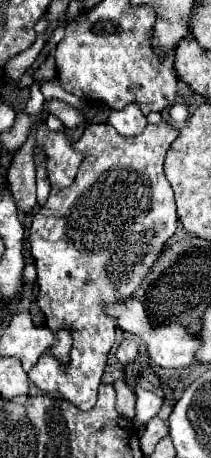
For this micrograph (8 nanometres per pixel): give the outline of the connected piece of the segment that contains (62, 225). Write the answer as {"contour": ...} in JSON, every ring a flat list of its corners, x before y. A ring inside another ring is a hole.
{"contour":[[108,123,88,125,82,137,72,147,74,151,80,151,84,155,74,183,62,189,52,187,44,207,32,219,28,241,38,273,36,303,46,317,46,327,52,333,58,333,60,329,68,331,72,337,72,347,70,347,70,359,66,363,60,361,52,353,52,349,44,351,38,363,28,371,28,377,38,389,46,393,58,393,62,399,70,401,82,411,92,409,96,403,96,393,108,361,108,353,116,341,116,321,112,319,112,315,106,315,104,307,112,303,122,303,124,299,128,299,128,295,134,295,138,291,144,277,152,271,154,263,158,261,166,241,176,231,178,215,176,215,174,191,164,175,164,157,170,143,176,137,178,129,172,123,148,125,144,133,136,137,122,137],[88,199,92,199,94,205,90,205]]}

